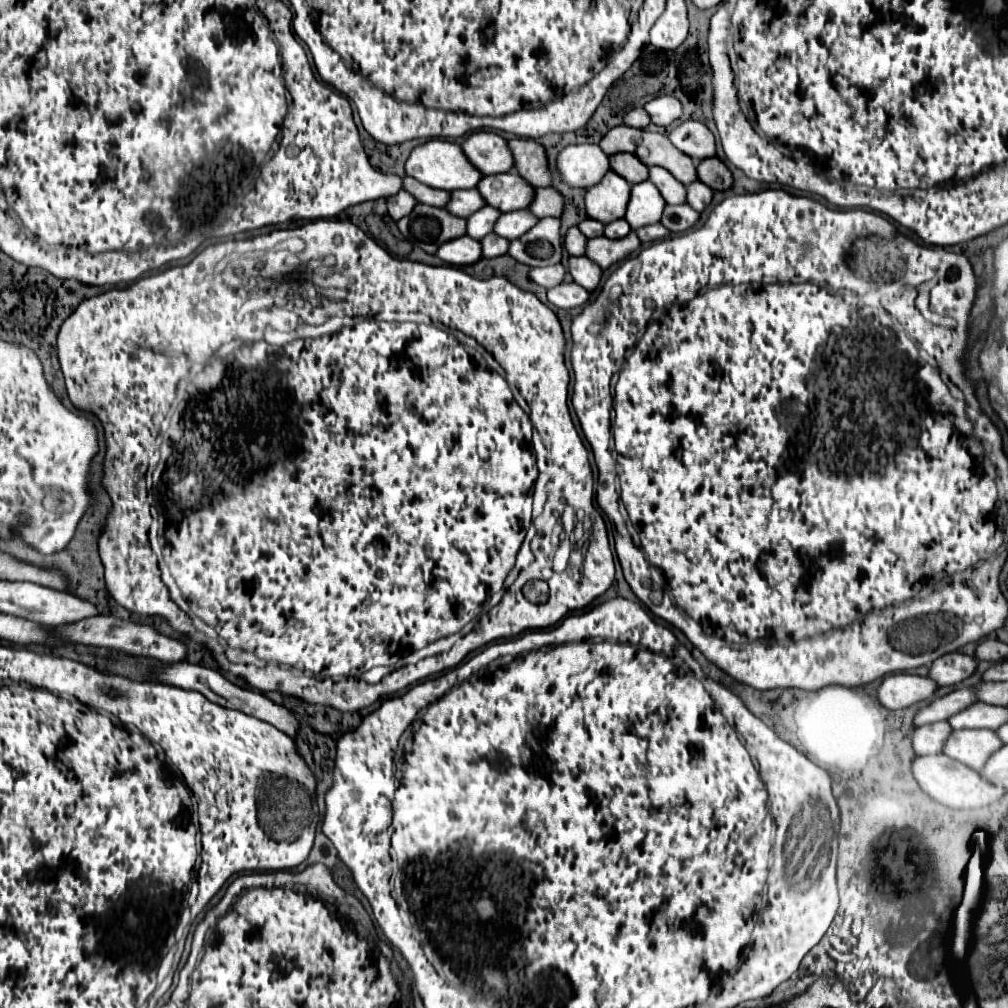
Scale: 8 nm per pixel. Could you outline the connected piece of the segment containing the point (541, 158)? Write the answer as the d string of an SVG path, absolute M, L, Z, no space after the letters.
M511 139L509 147L515 157L515 167L523 179L527 179L533 187L551 185L551 169L543 145L533 139Z

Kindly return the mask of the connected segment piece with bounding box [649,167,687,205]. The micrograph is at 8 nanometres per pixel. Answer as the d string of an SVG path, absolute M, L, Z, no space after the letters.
M651 167L649 169L649 181L653 181L659 187L663 199L669 205L681 205L681 203L685 203L685 199L687 199L685 185L681 181L677 181L667 169L663 169L663 167Z

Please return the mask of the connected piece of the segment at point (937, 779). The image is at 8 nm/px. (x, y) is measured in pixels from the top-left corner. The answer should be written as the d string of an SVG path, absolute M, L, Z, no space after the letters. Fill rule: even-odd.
M933 753L933 755L917 755L913 761L913 775L919 783L919 787L929 793L935 801L951 807L951 809L977 809L985 807L997 799L1001 799L1007 791L1001 787L993 787L987 779L981 779L979 771L965 767L963 763L957 763L955 759L949 759L943 753Z

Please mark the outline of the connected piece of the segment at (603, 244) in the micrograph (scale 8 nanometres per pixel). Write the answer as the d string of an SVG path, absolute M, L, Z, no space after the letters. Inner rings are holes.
M633 231L623 239L607 239L607 237L593 237L587 243L587 257L593 259L601 269L609 269L613 263L623 261L627 255L637 251L641 241Z

